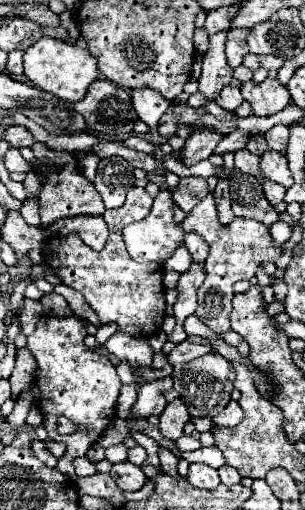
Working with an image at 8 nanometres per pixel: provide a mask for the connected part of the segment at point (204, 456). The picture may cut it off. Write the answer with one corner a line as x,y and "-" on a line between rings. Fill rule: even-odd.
211,446
211,448
199,448
197,452
185,452
183,458
189,460
189,462
203,462
203,464
209,464
211,468
221,468
221,466
225,464
223,454
219,452
217,446

